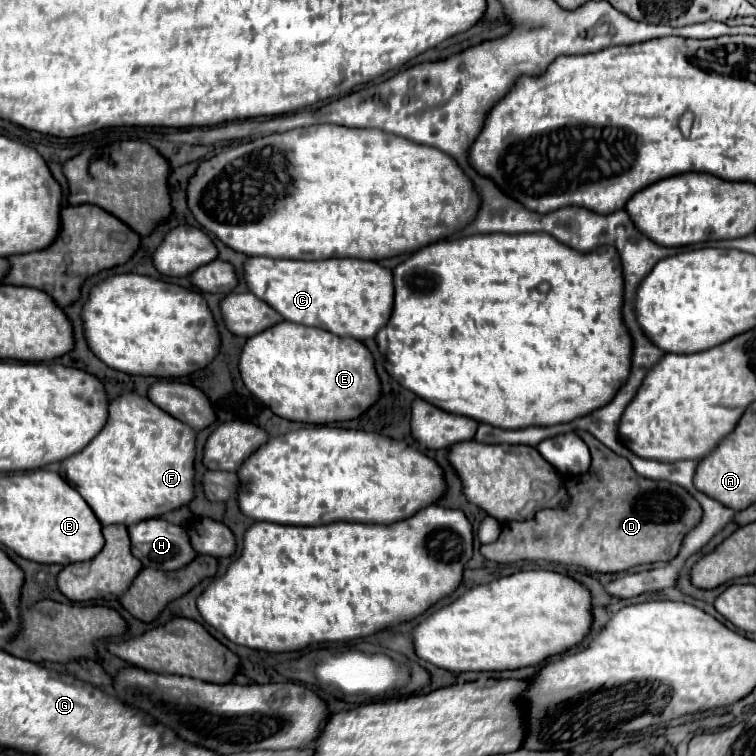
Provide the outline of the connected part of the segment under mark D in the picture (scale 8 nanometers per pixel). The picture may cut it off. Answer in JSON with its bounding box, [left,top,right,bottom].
[480,431,702,573]

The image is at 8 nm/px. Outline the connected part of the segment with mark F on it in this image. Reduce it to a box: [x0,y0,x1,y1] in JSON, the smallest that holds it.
[60,393,196,525]

